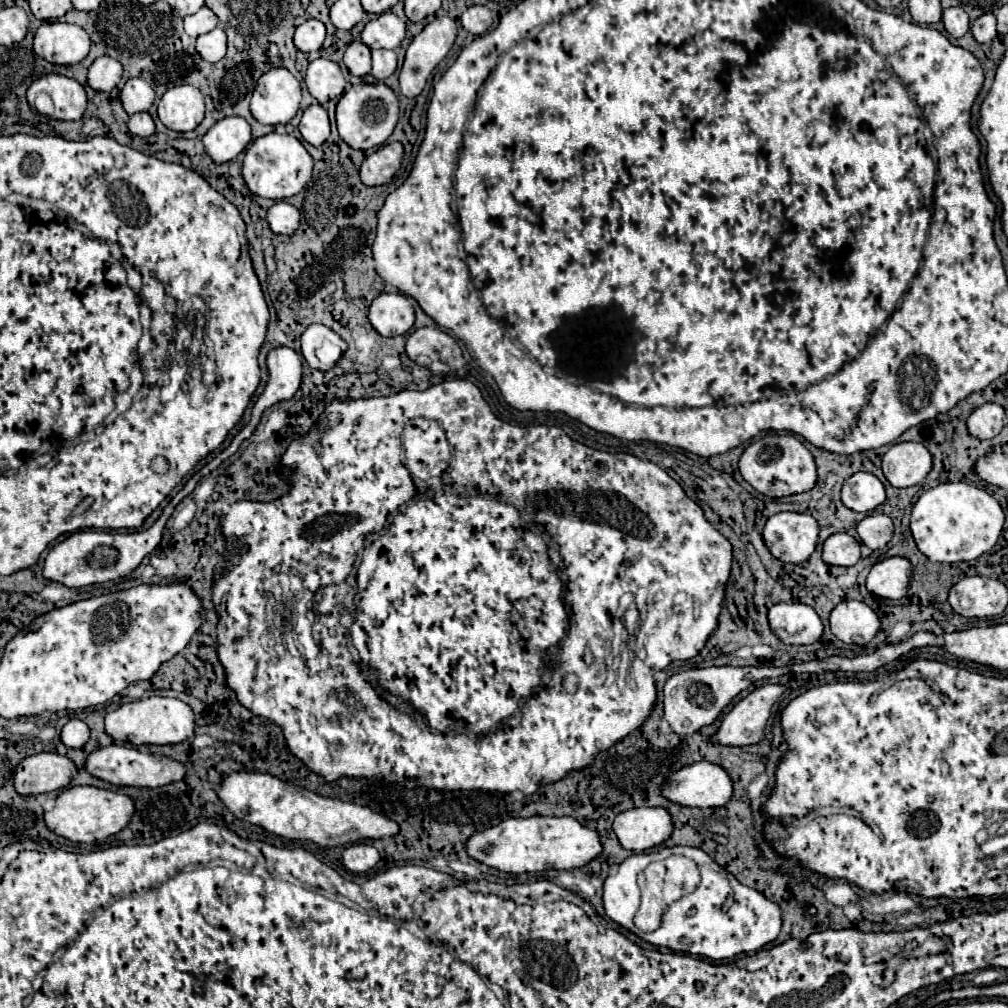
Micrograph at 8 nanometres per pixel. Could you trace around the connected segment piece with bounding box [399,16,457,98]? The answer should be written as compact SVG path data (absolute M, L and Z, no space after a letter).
M437 16L413 38L399 74L403 96L415 98L421 94L433 68L451 50L455 36L457 36L455 20L449 16Z

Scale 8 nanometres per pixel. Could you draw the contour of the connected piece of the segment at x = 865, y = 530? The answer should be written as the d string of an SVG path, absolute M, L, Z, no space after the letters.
M869 514L857 524L859 538L871 550L883 550L893 538L893 522L887 514Z

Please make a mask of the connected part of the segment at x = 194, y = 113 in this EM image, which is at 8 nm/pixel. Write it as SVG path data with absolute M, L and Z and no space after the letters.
M195 86L169 88L157 102L159 120L175 132L189 132L199 126L205 114L203 94Z

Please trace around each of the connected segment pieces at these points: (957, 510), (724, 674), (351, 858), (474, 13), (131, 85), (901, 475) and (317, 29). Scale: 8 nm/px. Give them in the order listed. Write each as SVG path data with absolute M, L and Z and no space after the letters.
M945 482L927 490L919 496L911 512L911 532L917 548L933 562L953 564L979 558L997 544L1003 524L1005 514L1001 504L969 482Z
M709 666L709 668L691 668L685 672L673 674L665 682L665 714L663 718L669 722L675 734L691 734L699 728L713 724L715 718L731 704L731 700L745 688L749 688L755 680L773 678L773 674L782 674L781 668L773 666Z
M357 842L343 850L343 864L351 872L367 872L377 864L377 860L379 860L377 848L367 842Z
M471 6L461 14L461 24L465 30L469 30L475 36L485 34L493 24L491 10L487 6Z
M143 78L127 80L127 84L121 90L121 102L129 116L137 112L147 112L153 100L155 100L155 92Z
M897 442L883 456L883 474L895 488L919 484L931 472L931 454L923 444Z
M307 20L295 30L295 46L301 52L315 52L325 40L325 24L319 20Z

